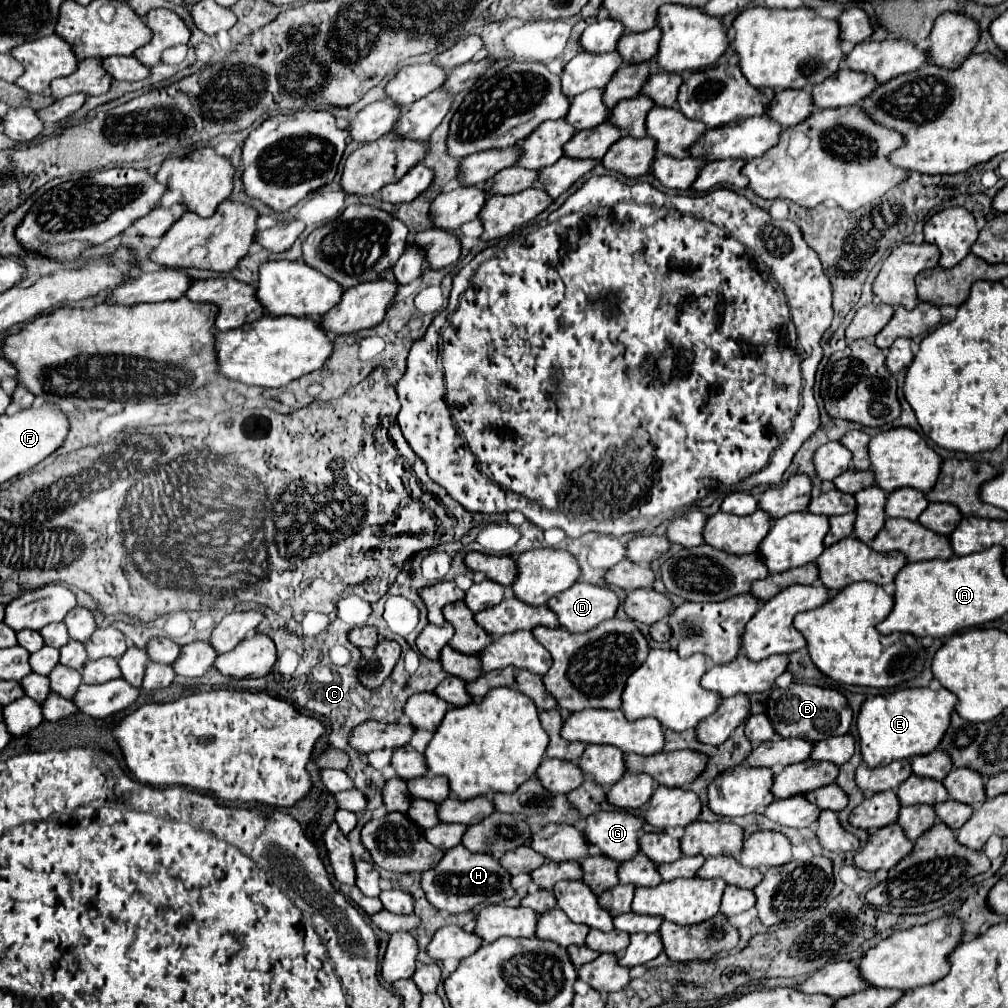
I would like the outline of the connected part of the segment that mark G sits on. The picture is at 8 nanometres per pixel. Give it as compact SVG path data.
M628 810L598 812L586 818L584 836L590 844L598 846L608 858L626 862L640 850L638 838L642 826L644 818Z

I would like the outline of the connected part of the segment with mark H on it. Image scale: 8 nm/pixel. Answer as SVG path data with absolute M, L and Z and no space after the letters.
M458 844L456 848L448 850L440 864L422 874L422 890L426 892L428 902L446 914L462 914L474 910L478 904L502 904L510 900L516 890L510 884L508 870L492 854L470 852L466 846Z

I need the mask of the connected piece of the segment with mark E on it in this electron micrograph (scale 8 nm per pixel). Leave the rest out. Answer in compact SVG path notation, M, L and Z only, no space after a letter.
M904 688L868 698L856 720L864 764L870 768L888 766L894 760L934 752L950 728L950 716L956 704L958 698L946 688Z

